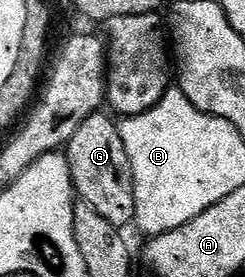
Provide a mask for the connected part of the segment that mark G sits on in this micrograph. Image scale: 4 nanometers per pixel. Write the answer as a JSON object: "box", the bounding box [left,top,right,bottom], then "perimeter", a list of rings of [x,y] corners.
{"box":[64,111,135,227],"perimeter":[[[98,111],[83,119],[79,131],[71,135],[64,155],[69,160],[76,196],[95,207],[95,211],[99,211],[107,223],[126,227],[132,226],[135,221],[135,183],[131,175],[131,159],[127,159],[127,147],[123,147],[120,124],[112,119],[105,111]]]}

